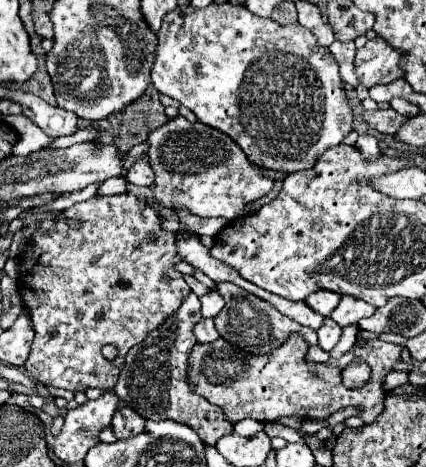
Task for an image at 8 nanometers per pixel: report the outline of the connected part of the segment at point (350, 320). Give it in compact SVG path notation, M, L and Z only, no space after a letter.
M342 296L340 306L332 312L332 320L336 320L340 326L350 326L360 322L366 316L372 316L376 312L376 306L360 300L360 298L352 298L352 296Z

